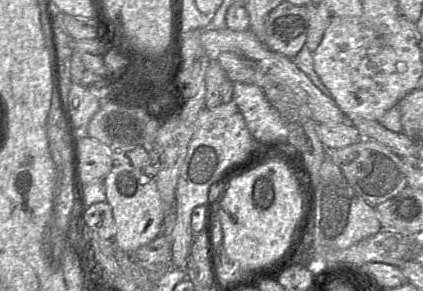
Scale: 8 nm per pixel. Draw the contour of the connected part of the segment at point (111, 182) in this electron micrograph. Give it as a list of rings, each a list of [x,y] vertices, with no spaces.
[[[131,163],[114,165],[103,180],[106,202],[110,205],[115,221],[114,240],[120,250],[130,254],[161,234],[164,221],[164,204],[154,179],[143,174]]]

